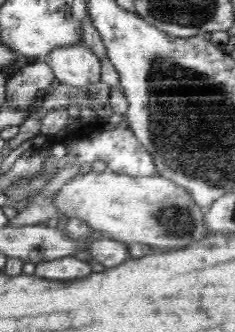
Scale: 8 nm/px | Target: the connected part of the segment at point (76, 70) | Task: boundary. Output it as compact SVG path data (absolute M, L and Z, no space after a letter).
M80 40L54 47L45 56L59 83L79 87L98 83L101 77L100 58Z

